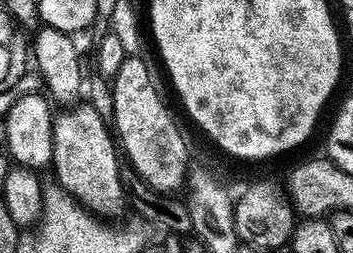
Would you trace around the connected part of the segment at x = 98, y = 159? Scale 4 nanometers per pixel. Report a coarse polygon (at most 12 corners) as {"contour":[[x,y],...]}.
{"contour":[[87,102],[53,118],[50,171],[93,214],[126,200],[109,124]]}

